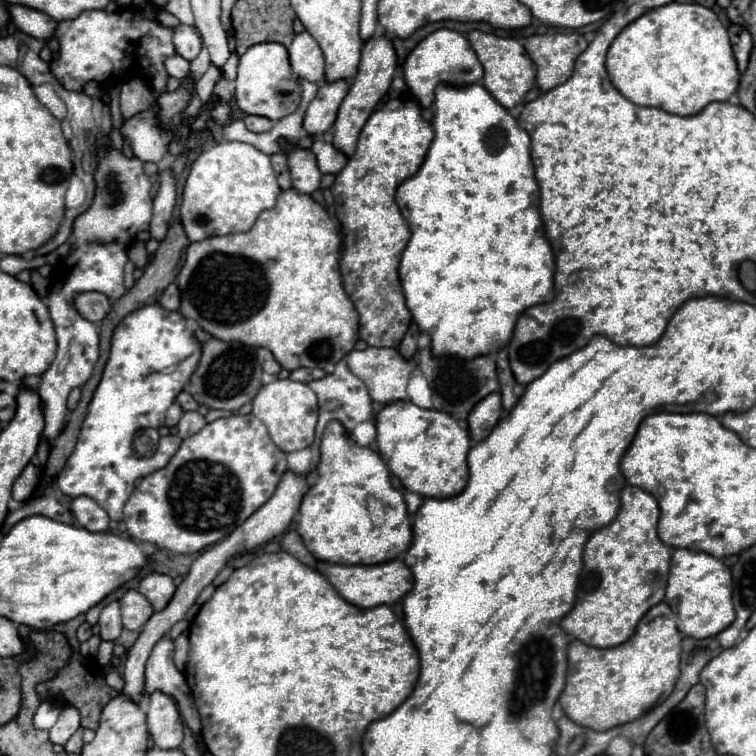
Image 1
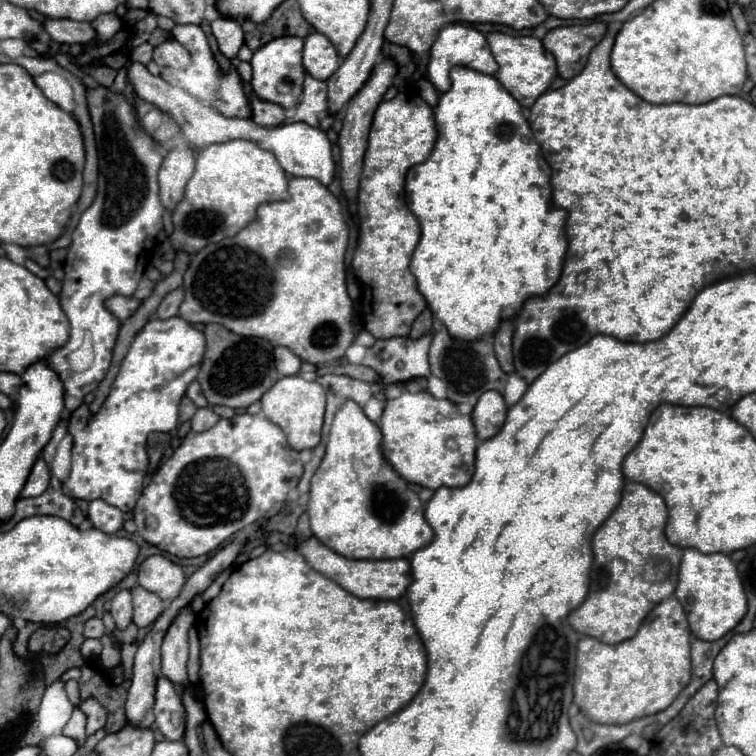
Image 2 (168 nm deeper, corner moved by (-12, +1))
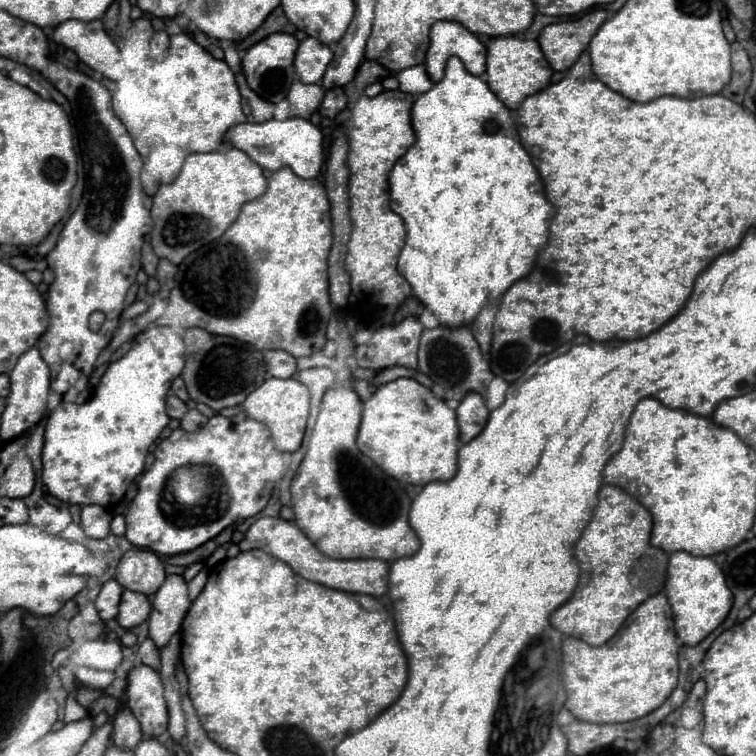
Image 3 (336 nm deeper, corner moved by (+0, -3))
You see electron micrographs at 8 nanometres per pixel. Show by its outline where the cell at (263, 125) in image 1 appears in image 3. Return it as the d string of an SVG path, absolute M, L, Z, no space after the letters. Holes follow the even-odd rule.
M236 74L236 82L240 86L240 94L242 94L242 108L244 114L248 118L248 122L266 122L272 120L274 116L274 104L262 100L248 84L246 78L242 74Z

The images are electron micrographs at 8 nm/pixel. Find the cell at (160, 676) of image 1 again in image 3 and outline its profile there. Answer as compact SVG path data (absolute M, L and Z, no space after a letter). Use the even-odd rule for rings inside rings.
M170 574L166 576L164 584L156 590L152 598L152 612L150 612L150 638L156 642L158 648L166 646L180 630L180 624L190 608L188 586L184 576Z

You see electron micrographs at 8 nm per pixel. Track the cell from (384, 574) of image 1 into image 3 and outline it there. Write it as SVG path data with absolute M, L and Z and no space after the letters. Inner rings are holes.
M262 516L258 518L248 532L244 534L242 542L238 544L240 550L264 550L278 560L286 562L296 574L300 574L306 580L324 584L328 588L344 590L344 592L360 592L360 594L370 594L370 596L382 596L388 588L388 562L384 560L336 560L320 554L312 542L304 536L304 532L290 520L284 518L268 518Z

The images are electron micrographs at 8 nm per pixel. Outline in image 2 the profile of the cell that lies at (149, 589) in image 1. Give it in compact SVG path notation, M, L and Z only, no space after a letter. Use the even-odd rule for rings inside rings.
M150 556L142 562L138 572L138 584L162 600L174 600L186 582L182 566L170 562L164 556Z

